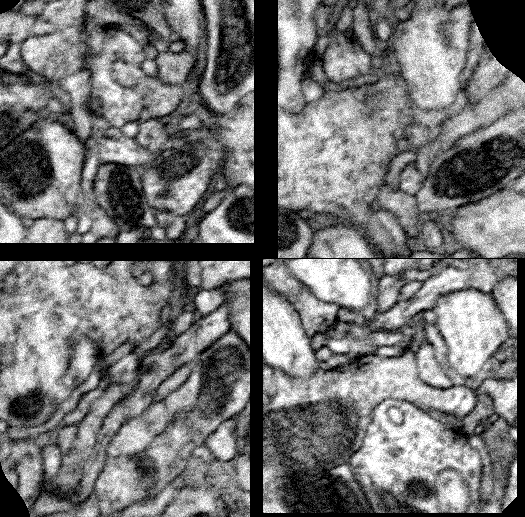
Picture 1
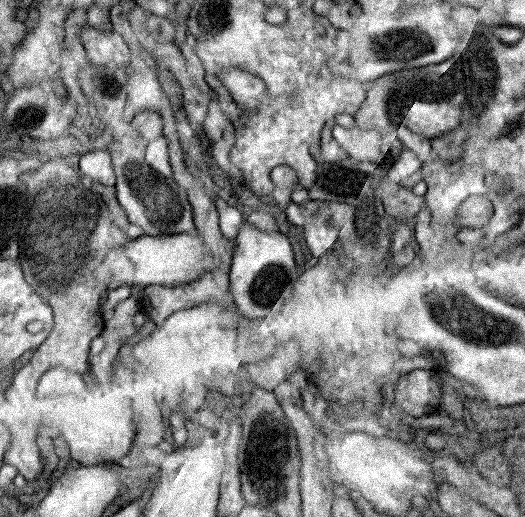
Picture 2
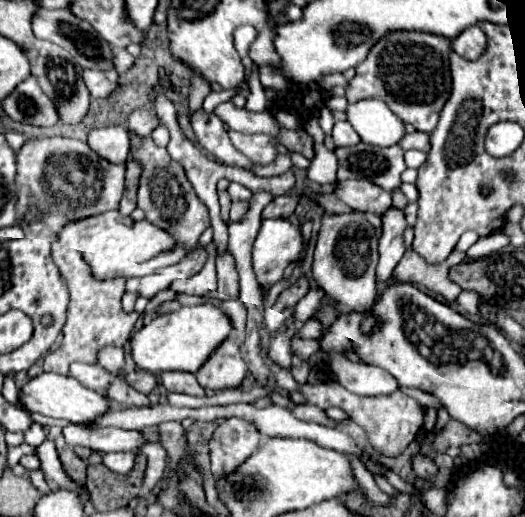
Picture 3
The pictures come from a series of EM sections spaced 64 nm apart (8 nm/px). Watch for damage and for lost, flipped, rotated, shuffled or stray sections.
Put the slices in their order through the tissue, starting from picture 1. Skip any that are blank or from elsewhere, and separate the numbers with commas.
1, 2, 3

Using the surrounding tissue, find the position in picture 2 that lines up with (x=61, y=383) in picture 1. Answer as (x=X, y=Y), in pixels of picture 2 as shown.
(x=224, y=51)

